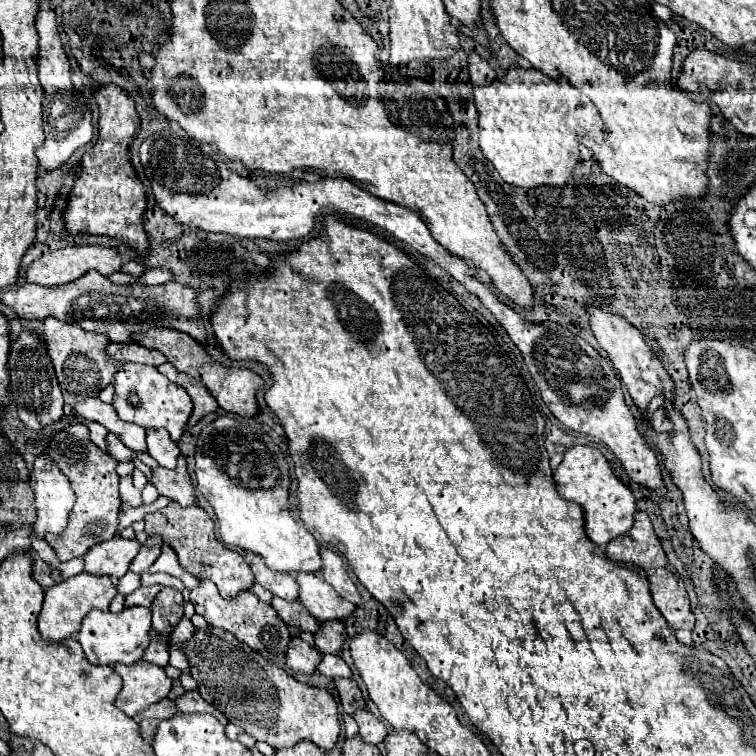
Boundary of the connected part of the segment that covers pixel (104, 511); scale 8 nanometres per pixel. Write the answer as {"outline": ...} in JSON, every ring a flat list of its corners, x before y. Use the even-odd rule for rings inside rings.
{"outline":[[70,424,50,436,50,440,44,446,44,456,56,462,60,472,70,480,70,486,76,494,76,506,72,508,70,522,64,528,62,534,46,536,46,542,56,550,58,558,62,562,84,556,88,548,94,544,112,540,118,528,118,512,120,512,120,494,118,484,120,476,116,472,118,460,100,450,90,440,90,430,86,424]]}

